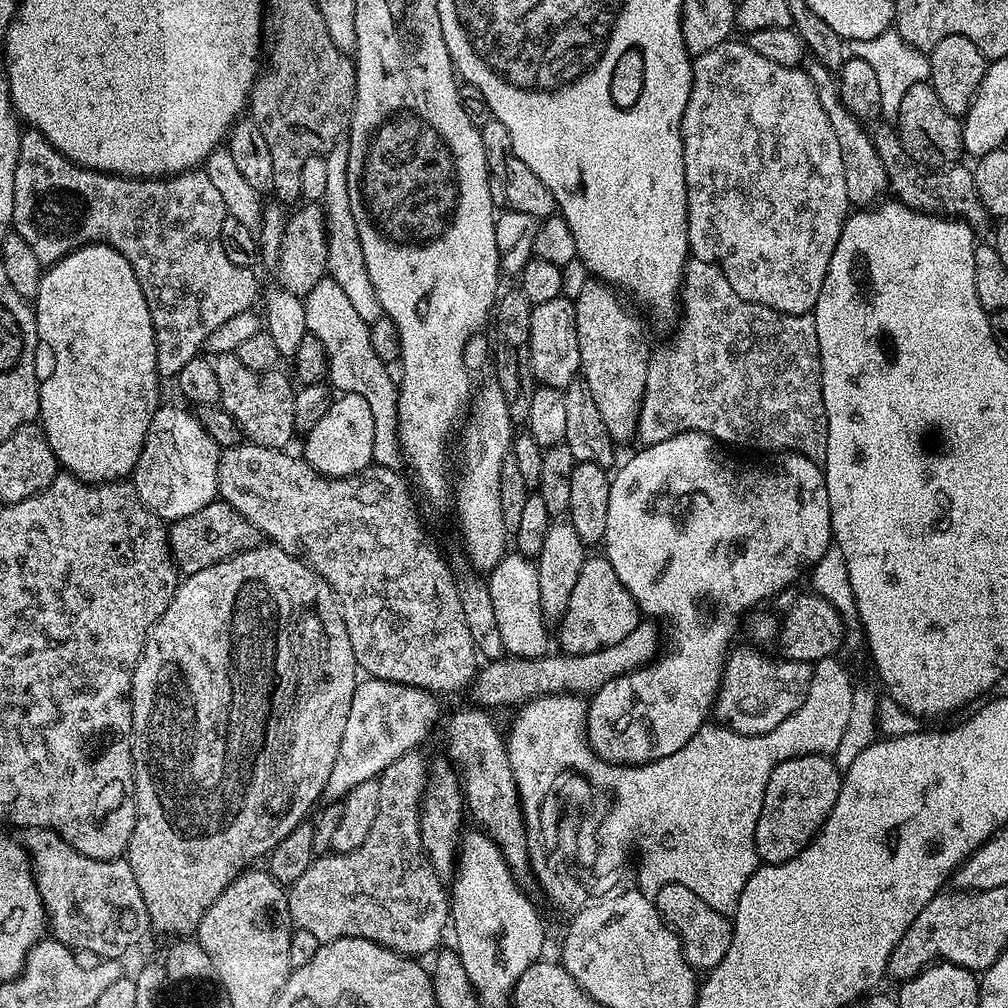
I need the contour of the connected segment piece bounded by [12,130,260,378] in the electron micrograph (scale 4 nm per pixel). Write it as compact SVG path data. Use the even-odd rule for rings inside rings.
M24 130L20 133L18 166L14 166L14 218L12 219L12 226L15 235L24 239L26 246L30 246L30 250L34 250L34 254L38 254L40 263L44 266L55 264L56 261L67 256L69 252L74 252L76 249L84 247L85 244L109 244L111 248L118 250L118 254L122 254L122 258L126 258L126 262L130 262L130 266L138 278L138 286L142 286L142 294L146 298L146 306L150 310L150 318L156 335L156 371L161 377L175 378L182 370L182 366L186 366L186 362L190 362L190 358L194 358L201 351L203 342L210 333L218 330L218 326L222 326L222 322L234 318L234 314L249 311L253 307L252 303L256 300L256 291L259 290L260 284L256 281L255 271L252 268L234 266L234 262L230 262L230 258L226 258L226 250L222 250L220 235L222 234L222 222L227 216L229 215L222 202L222 194L218 194L214 182L210 182L210 178L203 170L181 172L167 178L109 176L107 172L95 172L93 168L81 168L79 164L67 160L41 132Z

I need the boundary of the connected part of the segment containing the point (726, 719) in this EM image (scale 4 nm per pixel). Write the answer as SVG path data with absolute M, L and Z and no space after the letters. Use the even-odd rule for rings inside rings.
M735 652L724 662L724 673L714 703L715 723L747 736L766 734L774 730L778 722L786 722L786 718L802 706L812 681L812 664L783 658L767 660L764 656Z

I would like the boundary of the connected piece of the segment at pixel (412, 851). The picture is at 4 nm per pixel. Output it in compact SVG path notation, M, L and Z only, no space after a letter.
M416 750L407 752L402 758L390 762L390 766L386 766L386 770L378 778L380 786L378 814L374 817L374 826L370 826L370 834L366 834L366 842L362 842L362 846L358 846L358 850L353 852L317 855L316 859L312 861L310 870L306 870L306 874L302 874L302 878L298 878L298 882L290 885L288 905L290 906L293 925L296 928L306 930L309 934L314 934L314 938L318 938L321 944L328 944L331 940L338 938L366 938L370 942L382 945L383 948L394 950L400 956L409 958L424 958L427 952L429 954L435 953L441 947L440 935L443 934L444 928L446 932L450 924L450 896L446 891L445 883L430 866L428 854L422 846L422 838L420 837L420 797L423 795L426 783L426 766L424 768L420 754Z

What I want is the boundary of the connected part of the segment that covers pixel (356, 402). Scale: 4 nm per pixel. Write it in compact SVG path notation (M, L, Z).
M341 393L327 408L321 421L305 435L303 457L317 472L326 476L352 476L371 465L374 424L366 398L360 394Z

